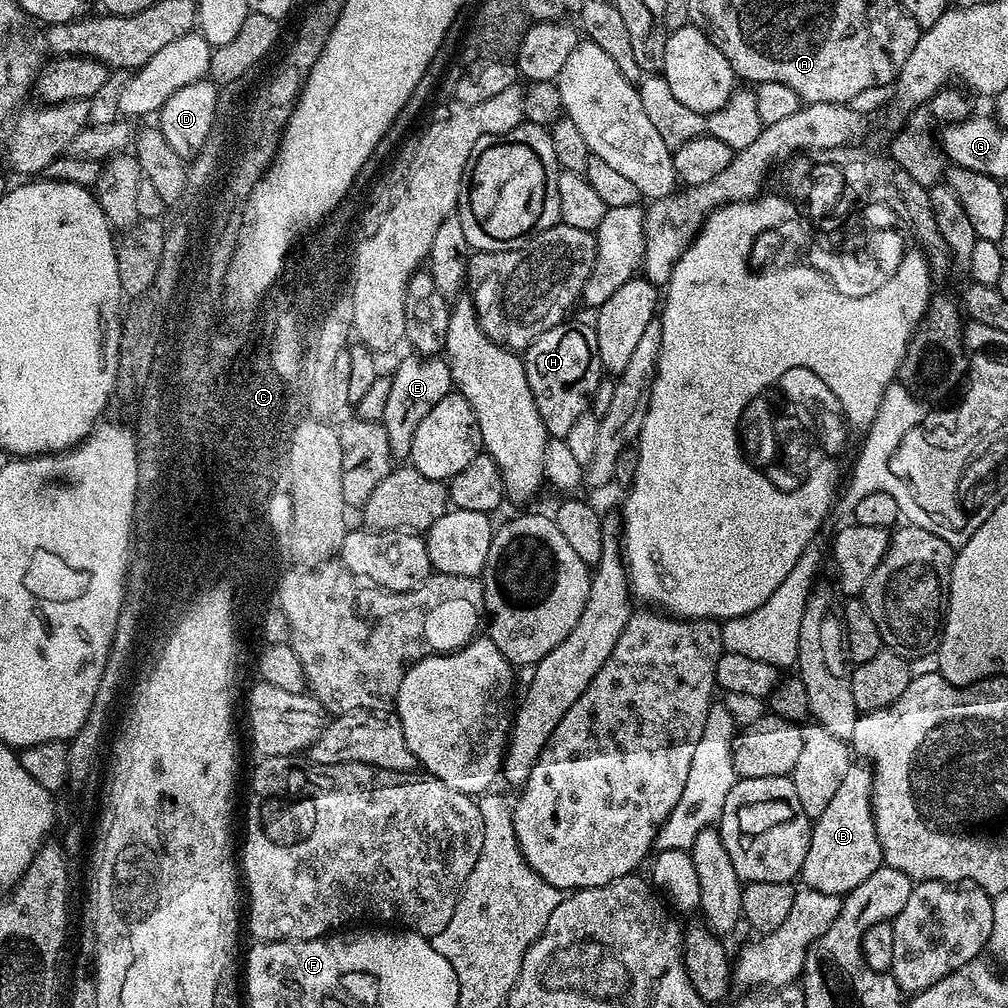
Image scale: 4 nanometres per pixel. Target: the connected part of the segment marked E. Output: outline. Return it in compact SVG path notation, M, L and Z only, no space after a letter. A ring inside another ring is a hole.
M408 354L408 357L391 373L390 394L387 395L385 414L382 419L386 438L390 444L393 457L411 457L414 430L418 430L418 422L434 410L437 402L450 391L453 391L452 375L447 359L440 356L418 356Z

